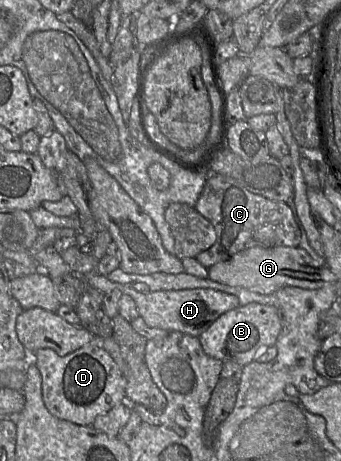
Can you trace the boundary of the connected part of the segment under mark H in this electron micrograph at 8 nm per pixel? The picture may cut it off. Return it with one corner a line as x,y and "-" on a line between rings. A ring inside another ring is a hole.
98,273
82,277
87,284
102,293
118,289
123,294
131,296
136,303
139,315
149,327
160,328
169,332
179,331
194,337
199,337
220,315
240,306
239,299
235,295
214,289
196,288
140,292
135,290
132,285
111,281

